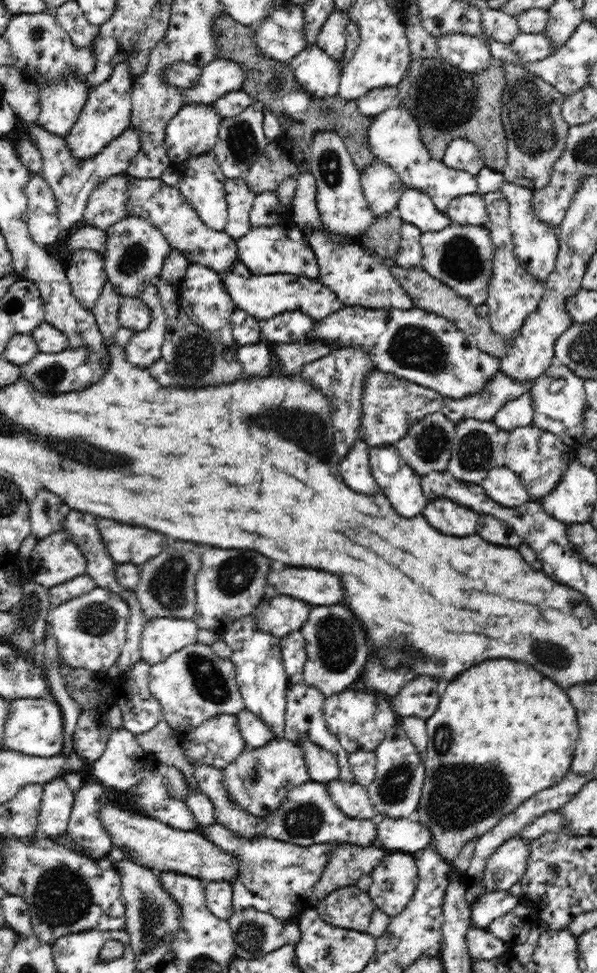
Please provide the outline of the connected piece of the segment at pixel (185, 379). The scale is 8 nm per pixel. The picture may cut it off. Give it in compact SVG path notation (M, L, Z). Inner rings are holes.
M162 278L155 279L154 283L158 287L161 305L167 316L162 359L167 362L174 386L186 389L206 388L232 384L244 378L244 370L237 358L237 346L220 344L211 332L192 323L184 313L184 307L178 303L179 292L176 292L174 283L168 283Z

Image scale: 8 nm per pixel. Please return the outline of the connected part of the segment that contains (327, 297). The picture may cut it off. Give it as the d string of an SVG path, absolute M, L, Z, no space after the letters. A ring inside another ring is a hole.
M239 259L230 266L230 270L221 279L235 308L248 312L260 322L292 310L303 312L318 321L334 314L344 306L335 292L319 278L310 279L296 275L256 275L252 274Z

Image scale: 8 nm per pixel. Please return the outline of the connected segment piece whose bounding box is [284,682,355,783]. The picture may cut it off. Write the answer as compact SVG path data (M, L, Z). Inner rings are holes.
M304 682L289 683L286 691L284 738L292 742L297 742L298 740L302 740L305 736L305 738L317 744L320 748L330 751L336 757L337 763L339 764L339 778L351 783L355 782L348 762L349 753L342 748L338 738L332 735L326 726L324 713L322 713L324 699L324 694L314 686L306 685Z

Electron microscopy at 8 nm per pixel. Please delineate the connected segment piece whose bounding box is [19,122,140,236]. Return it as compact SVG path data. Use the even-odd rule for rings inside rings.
M19 123L19 128L23 132L28 133L32 142L42 154L43 168L40 175L50 183L54 191L62 236L68 236L74 229L82 226L87 200L94 188L96 188L96 185L104 182L111 176L126 174L131 161L140 152L140 135L138 135L138 131L132 126L124 129L96 156L92 156L88 160L75 160L65 139L62 136L48 132L39 123Z

